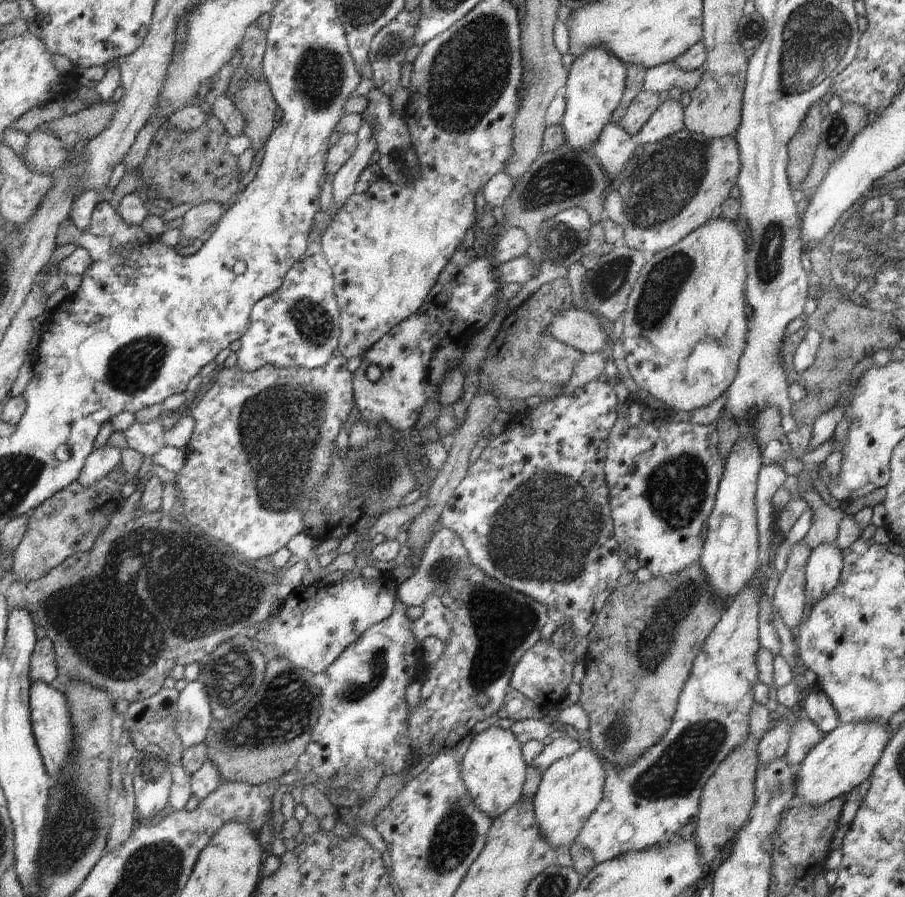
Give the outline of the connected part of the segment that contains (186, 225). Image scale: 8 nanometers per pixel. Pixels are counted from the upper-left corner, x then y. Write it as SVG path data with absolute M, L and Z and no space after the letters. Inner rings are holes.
M210 201L199 205L194 204L184 213L184 222L181 225L180 234L181 238L202 238L202 234L218 224L225 211L225 206L219 202Z

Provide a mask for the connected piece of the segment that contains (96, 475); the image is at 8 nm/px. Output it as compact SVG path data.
M110 444L93 450L87 456L77 481L85 487L93 485L106 475L114 475L114 468L120 461L121 451Z

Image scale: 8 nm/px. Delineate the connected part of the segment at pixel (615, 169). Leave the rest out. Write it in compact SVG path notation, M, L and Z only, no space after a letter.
M610 122L603 128L599 140L592 145L592 155L605 174L616 178L628 166L628 160L632 158L636 145L635 137Z

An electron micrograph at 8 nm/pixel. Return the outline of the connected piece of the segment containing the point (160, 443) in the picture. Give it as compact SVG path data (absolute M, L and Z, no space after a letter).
M159 420L144 424L134 422L130 428L122 431L128 446L140 452L148 462L162 447L166 447L165 428Z

